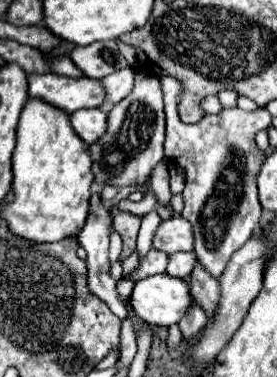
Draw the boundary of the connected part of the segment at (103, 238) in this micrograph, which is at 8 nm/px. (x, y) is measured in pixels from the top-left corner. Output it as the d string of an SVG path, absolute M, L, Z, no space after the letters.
M94 193L94 195L90 197L90 209L88 209L86 223L84 223L84 227L80 229L80 233L78 233L78 243L80 243L80 247L86 249L86 253L88 253L88 259L86 259L86 263L88 263L88 287L90 287L90 291L92 291L98 299L102 299L102 301L112 309L112 313L114 313L116 317L124 319L124 317L126 317L126 309L124 309L124 305L120 303L120 299L118 299L118 295L116 295L116 289L114 289L114 287L116 287L116 281L108 275L108 243L110 243L110 231L112 231L112 215L110 215L110 211L104 207L100 193Z

